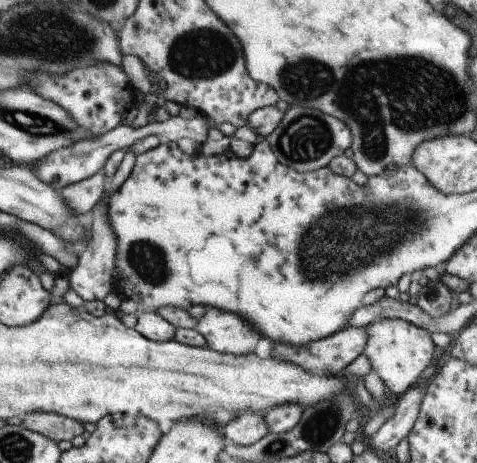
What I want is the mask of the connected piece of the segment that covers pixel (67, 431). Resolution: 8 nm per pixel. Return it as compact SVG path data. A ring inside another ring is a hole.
M50 412L24 414L23 425L36 434L42 434L54 442L72 440L84 432L84 425L64 415Z

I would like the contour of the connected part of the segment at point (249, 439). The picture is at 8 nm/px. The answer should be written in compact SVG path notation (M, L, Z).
M238 412L228 424L222 427L227 442L250 446L264 438L270 430L263 414L258 412Z

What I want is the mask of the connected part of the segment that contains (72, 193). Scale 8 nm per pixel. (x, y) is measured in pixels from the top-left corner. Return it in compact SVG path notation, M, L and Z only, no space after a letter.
M98 172L88 180L82 180L78 184L64 188L62 196L78 214L88 214L88 210L92 210L98 204L96 196L104 194L104 182L106 182L106 176Z

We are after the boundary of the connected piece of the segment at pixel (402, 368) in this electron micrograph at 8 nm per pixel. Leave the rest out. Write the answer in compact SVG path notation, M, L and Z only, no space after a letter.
M398 318L376 319L368 324L366 346L361 350L361 354L368 357L372 370L378 374L388 390L400 395L420 382L424 370L430 366L437 352L438 348L431 333L425 328Z

